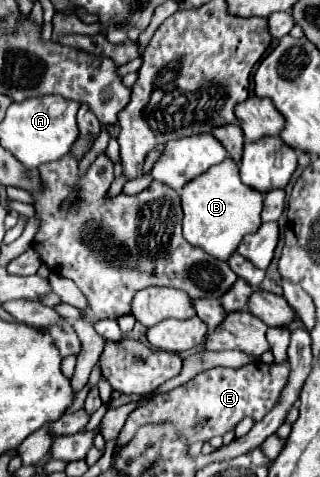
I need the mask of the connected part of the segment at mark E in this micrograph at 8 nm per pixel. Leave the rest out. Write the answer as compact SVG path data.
M252 362L242 368L210 368L190 382L152 398L148 404L142 408L134 410L120 436L118 436L118 446L124 446L126 440L130 440L140 424L148 422L172 422L172 426L188 440L188 444L194 442L208 442L214 436L224 436L228 430L232 430L242 418L250 416L256 422L262 420L272 406L278 402L282 388L286 386L288 380L288 364L262 364L262 362Z

